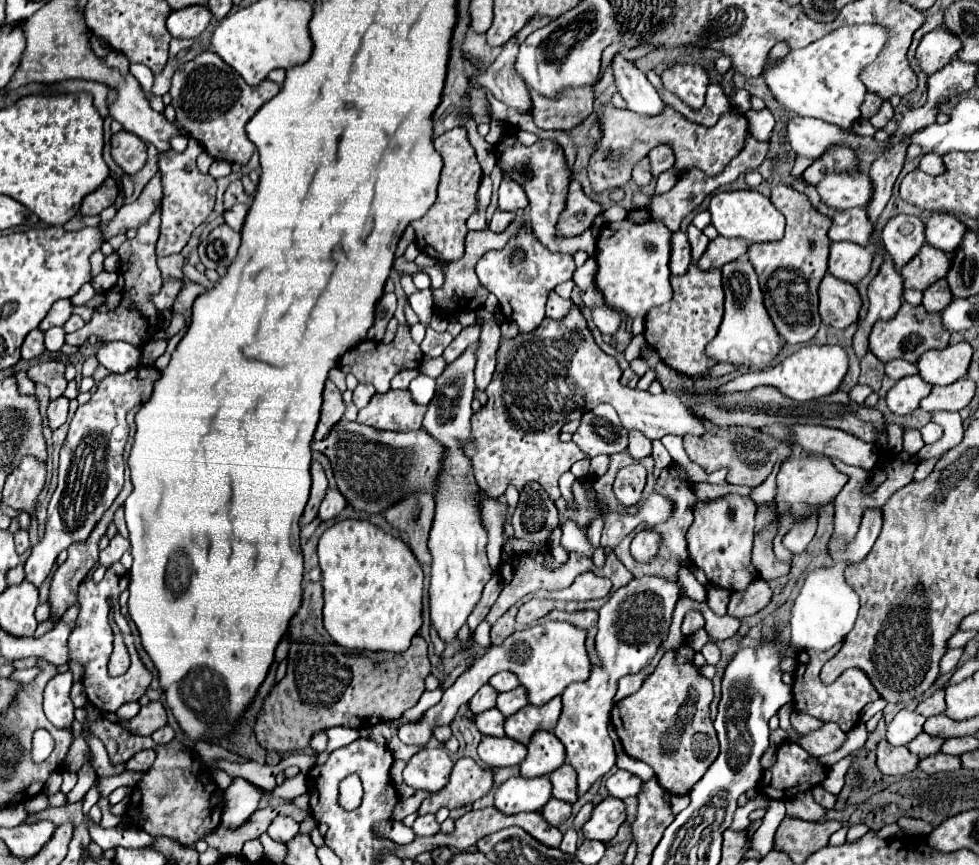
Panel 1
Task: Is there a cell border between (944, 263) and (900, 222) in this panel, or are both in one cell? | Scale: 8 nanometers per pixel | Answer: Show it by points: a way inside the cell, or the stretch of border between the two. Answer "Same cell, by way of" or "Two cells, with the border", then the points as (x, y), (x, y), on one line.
Two cells, with the border (899, 271), (902, 271), (902, 268), (927, 243)

